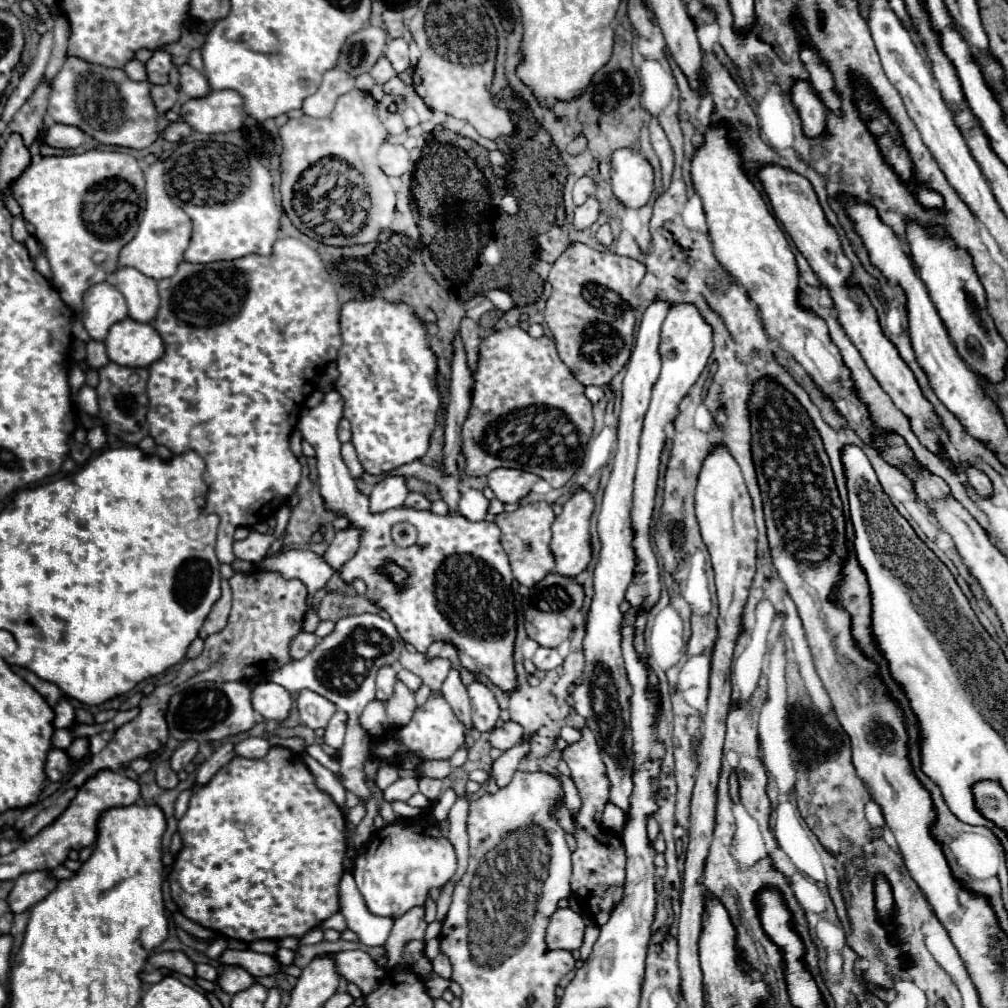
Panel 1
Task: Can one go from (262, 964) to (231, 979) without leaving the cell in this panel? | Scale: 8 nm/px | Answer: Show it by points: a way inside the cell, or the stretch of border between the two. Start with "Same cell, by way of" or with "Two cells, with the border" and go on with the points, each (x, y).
Two cells, with the border (224, 966), (242, 967), (243, 969), (245, 969), (245, 971), (248, 971), (256, 980)

